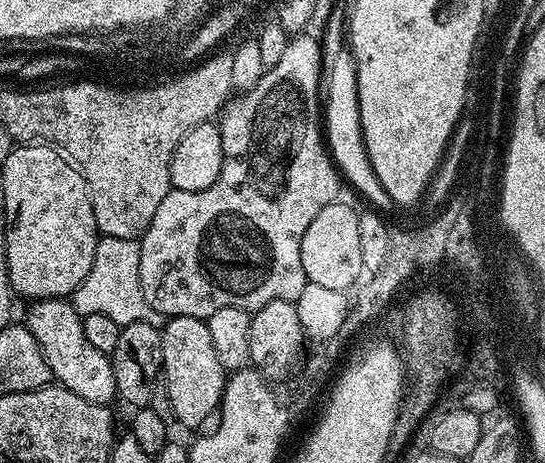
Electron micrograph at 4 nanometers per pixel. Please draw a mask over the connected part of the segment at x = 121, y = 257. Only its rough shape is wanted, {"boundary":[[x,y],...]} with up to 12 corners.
{"boundary":[[98,238],[71,296],[81,318],[164,328],[139,285],[141,244]]}

